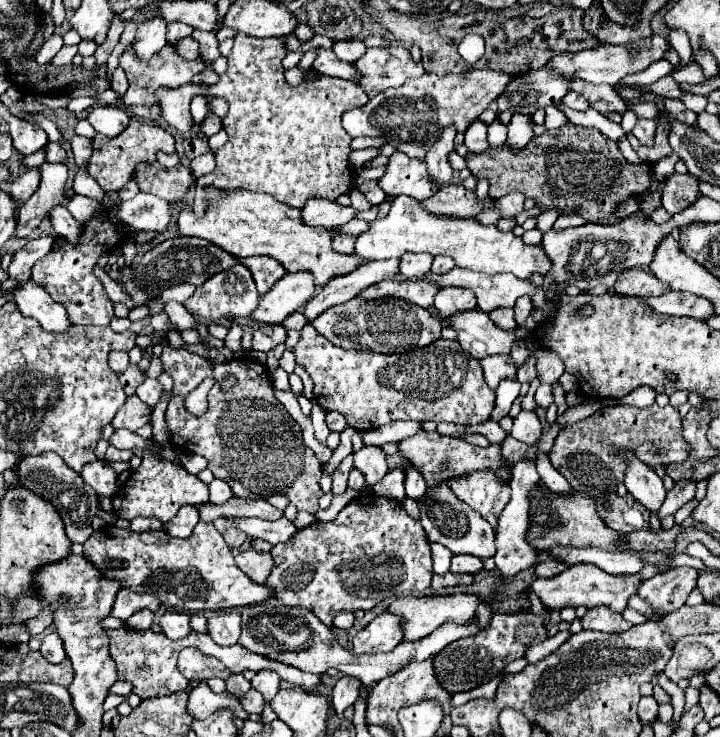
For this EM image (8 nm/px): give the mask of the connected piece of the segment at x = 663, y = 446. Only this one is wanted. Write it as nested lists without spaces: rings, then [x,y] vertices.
[[[619,404],[601,408],[589,418],[561,428],[549,458],[575,492],[587,492],[597,498],[607,492],[615,492],[617,484],[623,482],[625,460],[623,456],[613,456],[613,448],[631,448],[635,456],[649,466],[683,462],[689,456],[689,444],[685,444],[685,438],[681,436],[681,416],[677,408],[659,408],[657,404],[635,408]]]

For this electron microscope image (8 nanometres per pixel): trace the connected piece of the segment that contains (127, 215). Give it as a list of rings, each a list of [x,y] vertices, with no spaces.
[[[139,192],[133,200],[119,204],[119,218],[135,230],[165,232],[171,222],[171,206],[163,198]]]

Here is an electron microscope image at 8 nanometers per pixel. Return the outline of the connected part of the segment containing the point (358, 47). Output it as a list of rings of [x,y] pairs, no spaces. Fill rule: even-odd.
[[[355,38],[355,40],[349,40],[349,42],[335,42],[335,52],[337,56],[341,56],[341,60],[345,62],[357,62],[363,54],[365,54],[365,44]]]

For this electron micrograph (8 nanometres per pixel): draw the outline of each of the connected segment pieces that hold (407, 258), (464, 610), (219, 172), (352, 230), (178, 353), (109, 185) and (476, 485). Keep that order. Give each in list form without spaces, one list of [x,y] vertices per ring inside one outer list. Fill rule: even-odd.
[[[405,254],[401,258],[401,274],[407,278],[425,276],[429,272],[429,254]]]
[[[449,592],[449,594],[429,594],[429,596],[403,596],[403,600],[395,600],[387,610],[391,614],[399,614],[405,618],[405,636],[403,640],[421,640],[435,632],[445,622],[469,624],[473,620],[473,612],[477,612],[477,604],[481,604],[481,596],[467,592]]]
[[[237,34],[231,56],[227,58],[229,68],[223,76],[219,76],[217,84],[207,86],[207,88],[199,84],[185,84],[175,90],[169,90],[169,88],[157,90],[163,118],[182,132],[192,129],[194,119],[191,115],[190,104],[195,96],[205,96],[205,98],[219,96],[229,102],[229,114],[223,120],[223,128],[229,134],[229,142],[223,144],[215,152],[215,162],[217,162],[215,170],[207,176],[197,178],[195,198],[193,198],[193,212],[197,212],[197,216],[205,216],[205,208],[209,208],[209,196],[205,196],[207,186],[225,188],[225,190],[237,188],[237,190],[265,192],[265,194],[271,194],[275,200],[289,204],[291,208],[301,208],[309,196],[317,196],[317,198],[325,198],[333,202],[339,196],[349,194],[351,182],[353,182],[353,170],[349,166],[351,136],[343,130],[341,116],[347,110],[365,106],[369,96],[363,92],[359,84],[333,78],[333,76],[321,76],[321,74],[315,74],[311,80],[305,80],[299,86],[291,86],[285,80],[285,68],[281,64],[285,54],[287,54],[285,38],[257,40],[255,36]]]
[[[351,220],[349,224],[345,224],[345,226],[341,226],[341,228],[337,228],[339,232],[343,232],[343,234],[351,234],[351,236],[357,236],[359,232],[365,232],[365,228],[369,228],[369,224],[365,222],[365,220]]]
[[[163,338],[161,362],[165,372],[175,382],[173,398],[165,412],[171,444],[175,448],[205,456],[215,478],[225,480],[237,498],[269,498],[273,494],[283,494],[297,506],[297,510],[305,510],[309,514],[319,510],[317,500],[323,494],[319,488],[323,464],[303,444],[299,424],[295,424],[285,406],[275,398],[267,368],[263,364],[249,358],[235,358],[217,364],[191,354],[185,348],[171,348],[167,338]],[[227,372],[237,376],[237,384],[225,394],[219,390],[219,384],[213,384],[207,414],[201,418],[191,416],[183,404],[185,396],[205,378],[221,382]]]
[[[133,118],[131,124],[119,136],[109,138],[109,136],[97,134],[93,138],[93,154],[87,162],[87,172],[97,180],[97,184],[105,192],[117,192],[131,180],[135,166],[139,162],[155,162],[157,152],[173,154],[175,152],[173,136],[167,130],[163,130],[161,126],[153,126],[153,124],[143,122],[143,120]]]
[[[473,472],[445,482],[459,496],[459,500],[477,510],[493,528],[497,526],[497,518],[511,496],[509,484],[499,480],[493,472]]]

